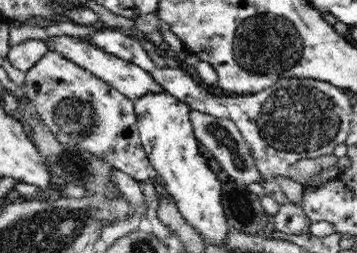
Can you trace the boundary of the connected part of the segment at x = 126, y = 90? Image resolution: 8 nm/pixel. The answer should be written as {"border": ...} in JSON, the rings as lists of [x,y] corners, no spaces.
{"border":[[[70,35],[51,37],[46,41],[50,51],[57,51],[60,55],[69,58],[70,61],[74,61],[84,69],[88,69],[90,73],[102,78],[102,81],[113,86],[114,89],[117,89],[122,95],[129,97],[131,100],[140,99],[146,97],[146,95],[156,95],[158,92],[165,92],[164,86],[152,76],[150,70],[142,69],[141,66],[134,65],[133,62],[124,61],[120,57],[106,53],[106,51],[98,48],[90,41],[70,37]]]}

